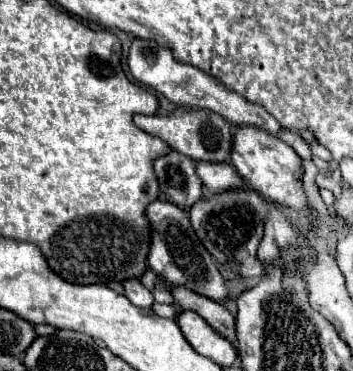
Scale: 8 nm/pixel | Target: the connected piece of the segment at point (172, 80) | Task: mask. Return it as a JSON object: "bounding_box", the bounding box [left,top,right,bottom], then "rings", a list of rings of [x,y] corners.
{"bounding_box":[128,39,292,135],"rings":[[[134,39],[130,53],[128,53],[128,67],[130,67],[132,77],[138,83],[162,93],[166,99],[170,99],[176,105],[182,105],[188,109],[210,109],[210,111],[222,115],[224,119],[228,119],[236,127],[252,125],[252,127],[258,127],[272,135],[278,135],[280,131],[292,131],[292,129],[282,129],[282,125],[278,125],[278,121],[272,115],[268,115],[260,105],[248,103],[248,101],[244,101],[244,97],[224,89],[214,77],[206,75],[202,69],[176,61],[174,55],[170,53],[170,49],[158,45],[156,41]]]}

